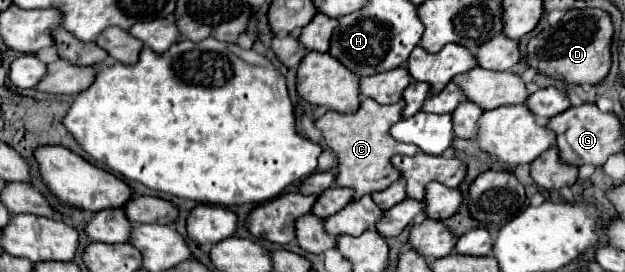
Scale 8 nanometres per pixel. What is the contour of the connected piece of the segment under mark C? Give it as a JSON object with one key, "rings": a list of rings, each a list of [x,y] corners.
{"rings":[[[364,99],[360,109],[352,115],[344,115],[338,111],[326,111],[318,121],[316,127],[322,131],[328,147],[338,157],[338,175],[336,183],[340,187],[354,189],[354,199],[360,199],[364,195],[384,191],[388,189],[398,177],[398,169],[392,165],[392,157],[396,153],[404,155],[416,155],[418,147],[412,143],[398,143],[390,135],[390,127],[402,119],[404,101],[392,103],[392,105],[380,105],[374,99]]]}

